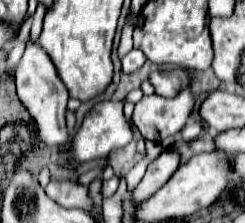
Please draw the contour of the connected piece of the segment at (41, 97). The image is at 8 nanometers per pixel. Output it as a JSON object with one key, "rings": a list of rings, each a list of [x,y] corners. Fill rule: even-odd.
{"rings":[[[28,16],[18,32],[18,40],[26,42],[24,56],[20,64],[16,66],[16,88],[18,88],[18,98],[28,110],[30,118],[38,126],[38,138],[42,142],[54,142],[54,144],[66,144],[68,142],[68,130],[66,130],[66,120],[64,120],[64,110],[68,102],[68,90],[58,78],[58,72],[54,68],[54,62],[50,56],[44,52],[44,48],[36,46],[30,40],[30,28],[32,28],[32,16]]]}

